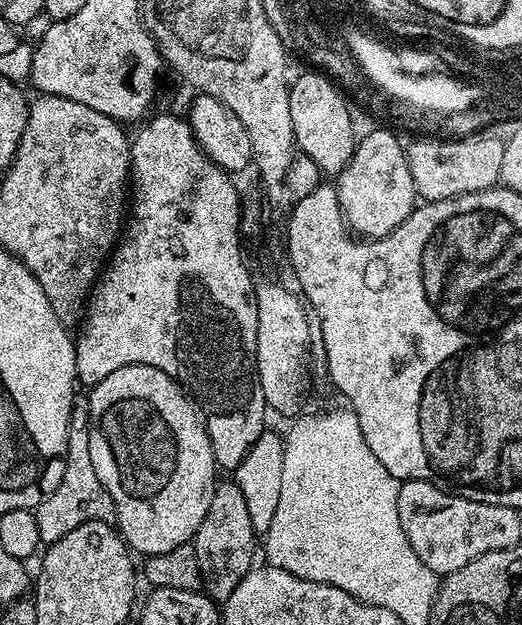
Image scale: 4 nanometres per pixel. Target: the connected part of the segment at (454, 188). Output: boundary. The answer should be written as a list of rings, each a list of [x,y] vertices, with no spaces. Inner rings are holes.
[[[479,133],[466,139],[453,137],[418,137],[414,144],[406,147],[408,169],[412,173],[414,187],[423,200],[451,199],[464,193],[476,193],[495,186],[501,180],[500,165],[504,162],[504,142],[501,138],[490,135],[494,133]]]

